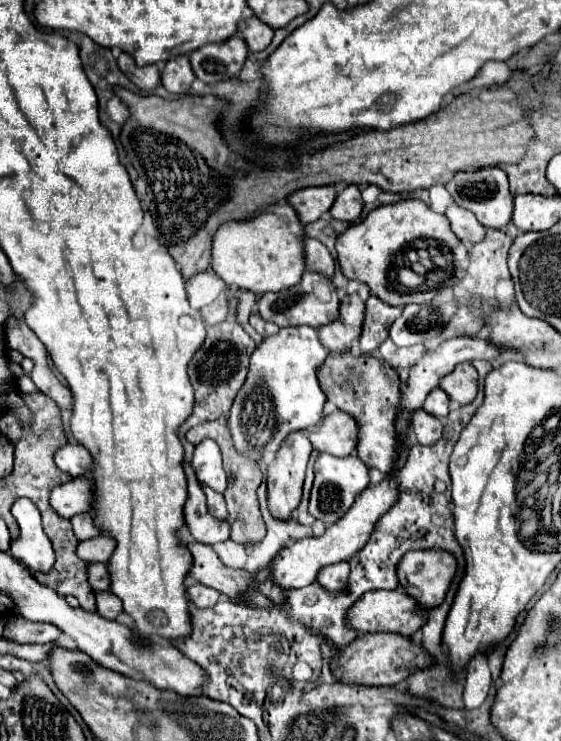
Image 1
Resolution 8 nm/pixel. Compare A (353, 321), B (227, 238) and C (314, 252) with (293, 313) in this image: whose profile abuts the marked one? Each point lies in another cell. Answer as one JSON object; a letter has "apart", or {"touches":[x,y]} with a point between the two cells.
{"A":{"touches":[336,319]},"B":{"touches":[285,287]},"C":{"touches":[319,273]}}

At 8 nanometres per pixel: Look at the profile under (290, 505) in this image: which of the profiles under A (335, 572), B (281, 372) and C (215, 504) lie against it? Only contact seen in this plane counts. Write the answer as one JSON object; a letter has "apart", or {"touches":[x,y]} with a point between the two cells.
{"A":"apart","B":{"touches":[282,443]},"C":"apart"}

